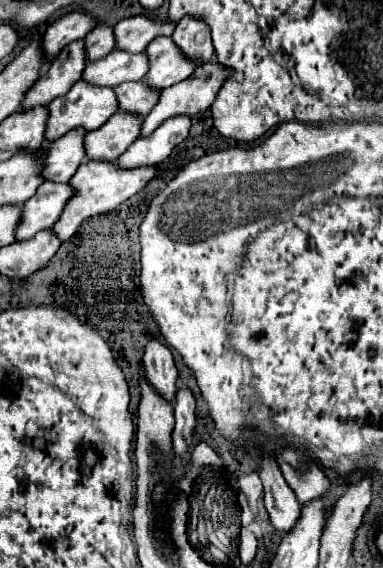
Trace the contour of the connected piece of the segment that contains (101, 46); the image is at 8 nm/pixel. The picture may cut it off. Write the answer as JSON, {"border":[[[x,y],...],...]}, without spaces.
{"border":[[[95,26],[87,36],[85,36],[85,52],[87,52],[87,60],[99,60],[105,58],[113,48],[113,28],[111,26]]]}

